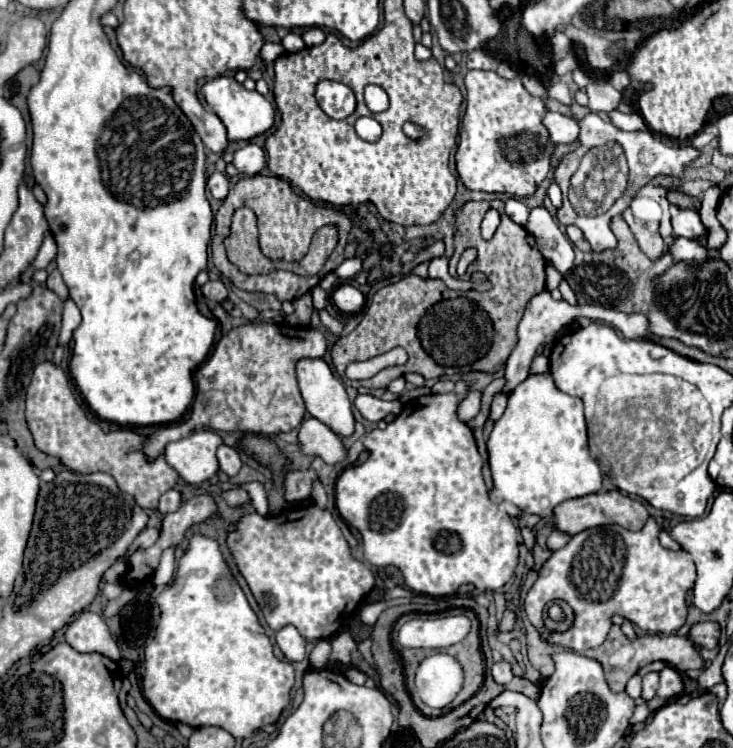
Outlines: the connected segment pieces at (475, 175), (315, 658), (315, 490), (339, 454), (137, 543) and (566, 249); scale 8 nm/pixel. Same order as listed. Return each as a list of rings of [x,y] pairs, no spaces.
[[[468,71],[464,77],[466,85],[466,113],[460,125],[460,143],[456,151],[456,171],[466,189],[488,191],[488,193],[508,193],[526,197],[534,193],[534,187],[550,171],[550,153],[554,145],[548,145],[548,131],[542,125],[546,113],[544,101],[532,97],[524,87],[522,79],[504,79],[494,71]]]
[[[324,639],[324,641],[318,641],[314,645],[314,649],[310,651],[308,659],[310,659],[310,665],[314,669],[324,669],[328,665],[328,655],[330,655],[330,641]]]
[[[314,479],[314,485],[312,485],[312,499],[314,499],[314,503],[318,505],[318,507],[327,507],[328,497],[326,491],[324,491],[324,487],[322,487],[322,483],[318,481],[318,479]]]
[[[314,417],[302,421],[298,433],[298,447],[304,455],[322,457],[330,465],[340,463],[346,457],[342,439]]]
[[[146,527],[146,529],[134,539],[134,543],[132,543],[132,547],[128,549],[128,553],[134,551],[134,549],[140,549],[140,547],[150,547],[150,545],[154,545],[156,539],[158,539],[158,535],[160,535],[160,529],[158,529],[158,527]]]
[[[536,207],[530,211],[526,229],[536,237],[540,253],[548,261],[552,261],[552,265],[560,271],[562,277],[566,277],[574,263],[574,249],[568,237],[562,235],[562,231],[558,229],[556,219],[544,207]]]

